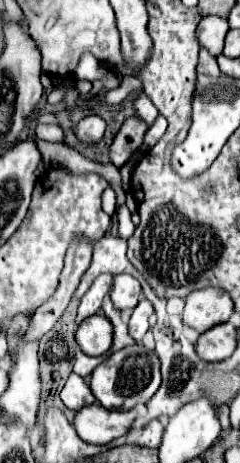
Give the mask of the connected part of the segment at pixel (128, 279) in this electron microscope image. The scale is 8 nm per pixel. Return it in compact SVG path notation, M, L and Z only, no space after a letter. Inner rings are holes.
M118 274L118 276L114 276L114 286L112 286L110 298L118 310L126 310L126 308L134 308L138 304L140 292L142 292L140 282L134 276Z

